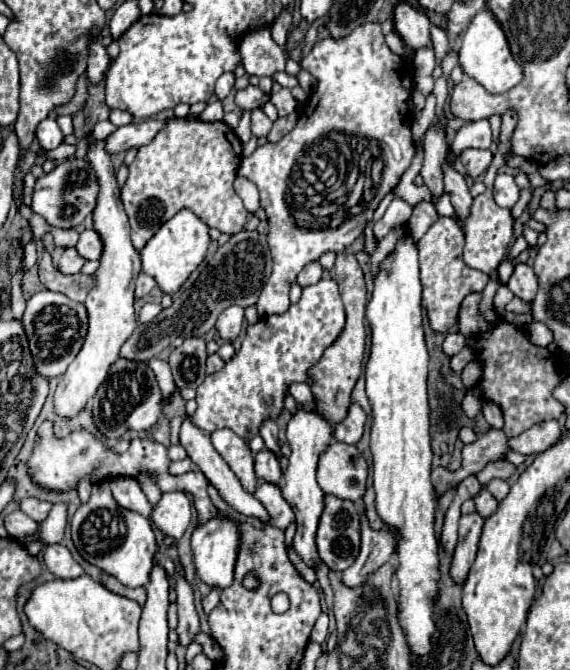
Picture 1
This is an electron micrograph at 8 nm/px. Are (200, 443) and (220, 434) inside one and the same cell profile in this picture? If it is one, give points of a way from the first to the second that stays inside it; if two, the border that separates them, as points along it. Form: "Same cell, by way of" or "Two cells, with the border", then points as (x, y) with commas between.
Two cells, with the border (210, 436), (217, 453), (225, 459), (227, 465), (230, 465), (231, 471), (239, 478), (243, 489), (246, 489), (247, 493), (253, 494)

